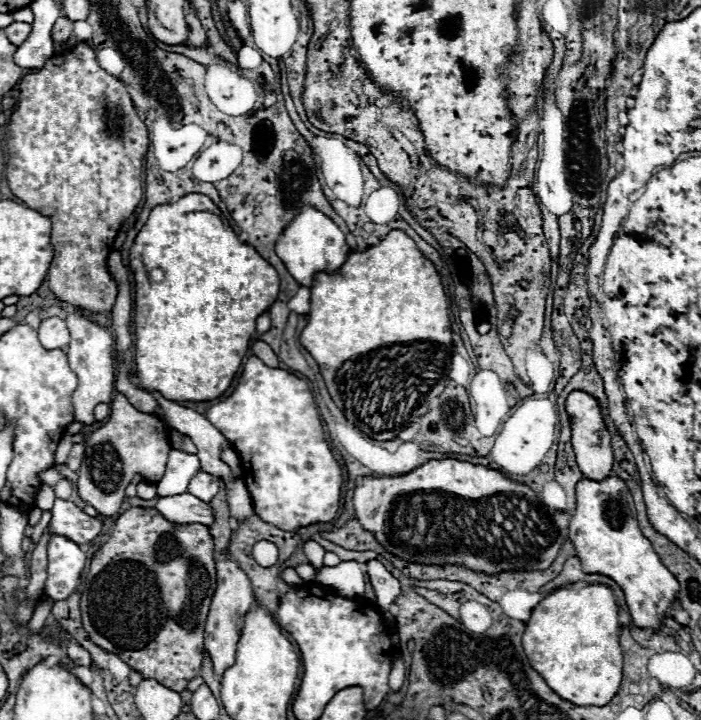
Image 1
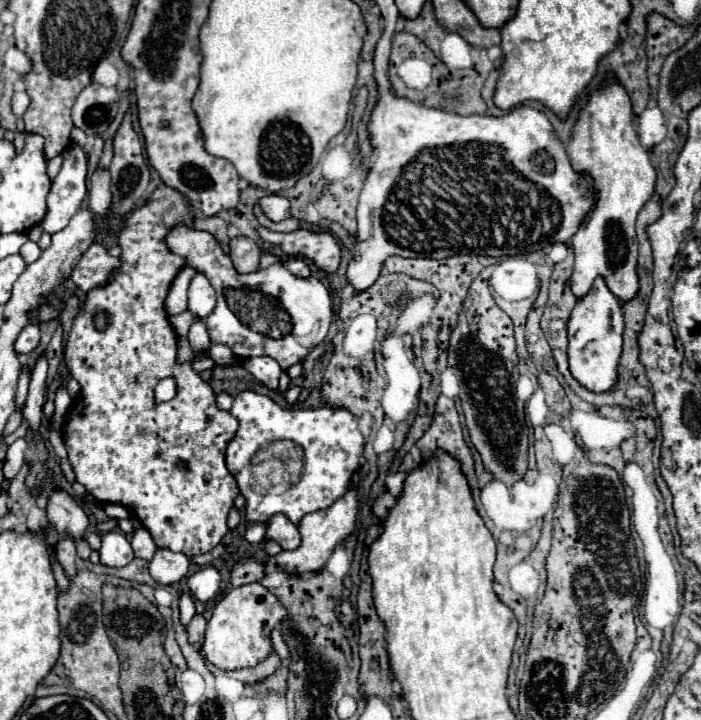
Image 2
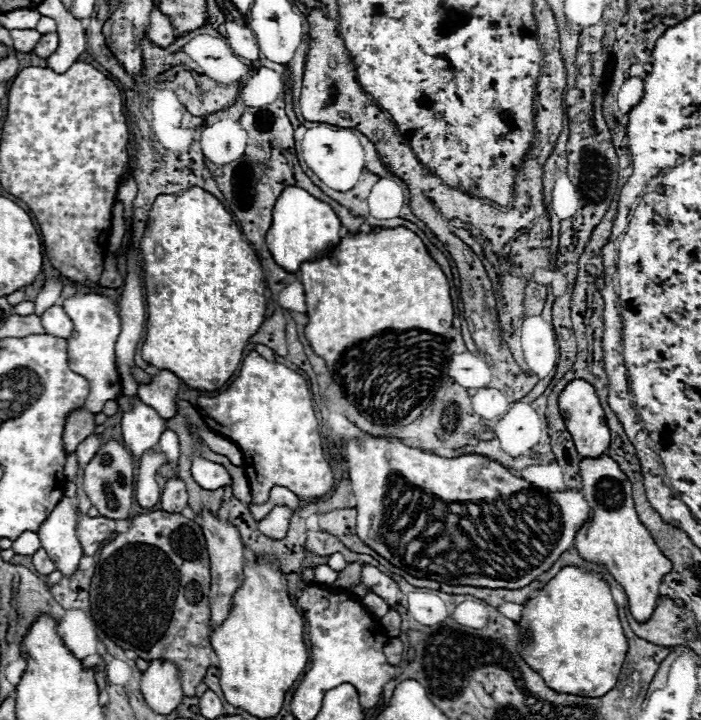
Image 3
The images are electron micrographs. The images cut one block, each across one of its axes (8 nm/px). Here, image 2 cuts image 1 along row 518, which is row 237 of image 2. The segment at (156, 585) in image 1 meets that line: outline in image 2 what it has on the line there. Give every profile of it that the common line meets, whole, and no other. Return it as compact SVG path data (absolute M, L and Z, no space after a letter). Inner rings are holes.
M162 182L152 190L148 202L126 218L124 228L118 234L118 246L122 248L120 266L114 268L104 286L96 286L86 294L86 302L68 334L64 362L82 390L64 418L62 434L78 482L96 500L104 504L122 504L148 528L158 548L182 552L192 558L210 552L228 532L226 518L238 496L238 486L228 472L224 458L226 446L238 430L238 420L216 406L216 396L210 384L202 380L200 372L196 372L190 362L178 362L178 336L168 322L164 308L164 300L176 274L186 266L184 256L172 254L166 246L166 234L174 226L186 224L188 218L188 198ZM100 312L108 314L108 324L102 330L94 326L94 316ZM168 376L178 382L178 394L170 402L156 404L154 386Z

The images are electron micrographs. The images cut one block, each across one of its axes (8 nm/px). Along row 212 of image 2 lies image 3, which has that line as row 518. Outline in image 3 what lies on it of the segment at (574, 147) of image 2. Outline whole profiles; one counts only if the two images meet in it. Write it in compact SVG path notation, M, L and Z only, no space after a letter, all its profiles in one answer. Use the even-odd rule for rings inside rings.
M610 456L594 460L584 458L580 462L580 476L582 494L592 508L592 518L586 524L586 532L578 534L574 546L584 560L602 564L616 578L616 582L624 588L632 616L638 622L646 622L646 618L650 618L654 606L658 604L658 588L662 584L662 578L672 570L672 562L660 552L650 532L638 520L630 482Z

